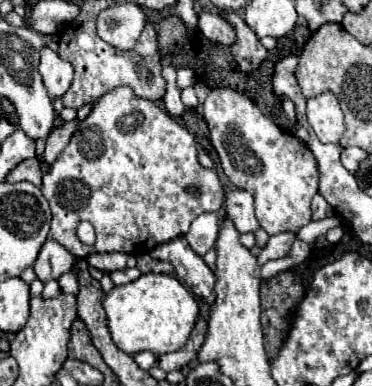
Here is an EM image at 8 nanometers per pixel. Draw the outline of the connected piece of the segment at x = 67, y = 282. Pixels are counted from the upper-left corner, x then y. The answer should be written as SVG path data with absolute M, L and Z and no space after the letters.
M76 271L64 273L64 275L58 279L58 283L60 283L62 293L74 293L74 295L76 295L76 291L78 291L78 275L76 275Z

